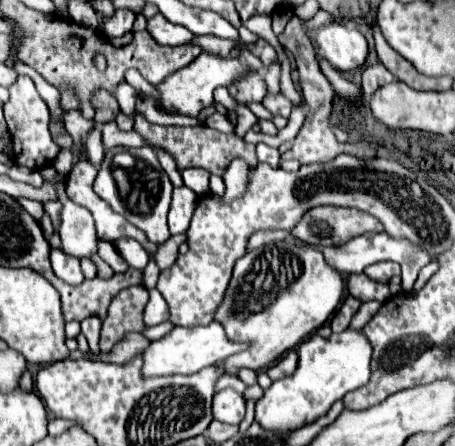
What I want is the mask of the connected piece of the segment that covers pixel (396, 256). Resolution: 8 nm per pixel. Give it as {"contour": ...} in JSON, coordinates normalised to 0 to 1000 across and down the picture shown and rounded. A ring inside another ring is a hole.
{"contour":[[[840,520],[840,525],[800,525],[800,529],[787,529],[787,534],[774,534],[765,547],[756,547],[756,556],[703,556],[712,565],[712,578],[721,583],[721,592],[730,592],[730,601],[747,605],[752,614],[774,614],[774,610],[796,610],[804,596],[813,592],[826,592],[826,587],[844,587],[844,583],[862,583],[862,587],[875,587],[884,596],[884,619],[892,619],[892,637],[897,637],[897,650],[905,650],[910,632],[914,632],[914,619],[923,610],[927,596],[936,596],[945,583],[954,583],[954,574],[927,556],[927,552],[914,552],[905,547],[901,538],[870,538],[862,534],[857,525]]]}

